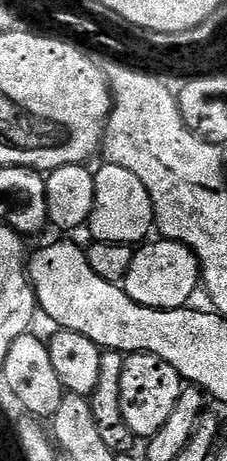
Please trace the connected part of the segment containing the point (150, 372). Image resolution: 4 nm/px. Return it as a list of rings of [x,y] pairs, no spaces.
[[[135,352],[125,356],[123,362],[123,378],[119,378],[119,402],[123,406],[123,422],[131,426],[133,435],[138,438],[153,436],[171,418],[171,410],[175,410],[175,402],[179,402],[179,394],[183,381],[179,370],[171,366],[171,362],[163,362],[150,352]]]

